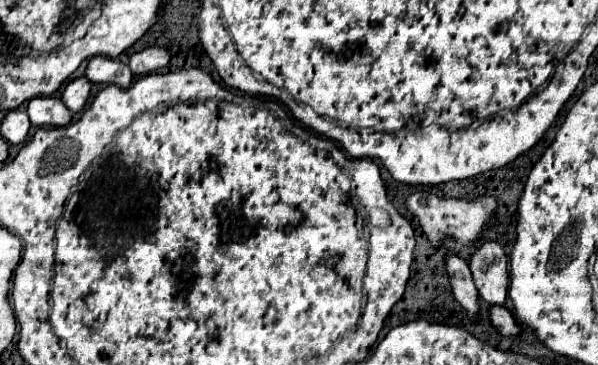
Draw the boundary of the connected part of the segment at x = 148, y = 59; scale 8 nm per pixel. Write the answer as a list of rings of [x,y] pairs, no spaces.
[[[148,47],[140,53],[134,53],[130,57],[130,69],[134,75],[144,75],[152,73],[156,69],[166,67],[170,61],[170,51],[164,47]]]

